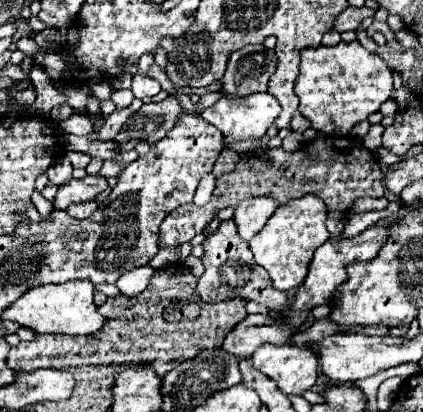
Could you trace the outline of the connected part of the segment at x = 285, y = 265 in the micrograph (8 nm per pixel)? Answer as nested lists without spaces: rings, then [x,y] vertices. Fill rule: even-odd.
[[[308,193],[278,207],[270,221],[264,225],[264,229],[250,241],[250,251],[254,253],[254,261],[270,273],[274,289],[292,291],[302,285],[314,251],[328,237],[330,233],[326,229],[326,205],[320,197]]]

